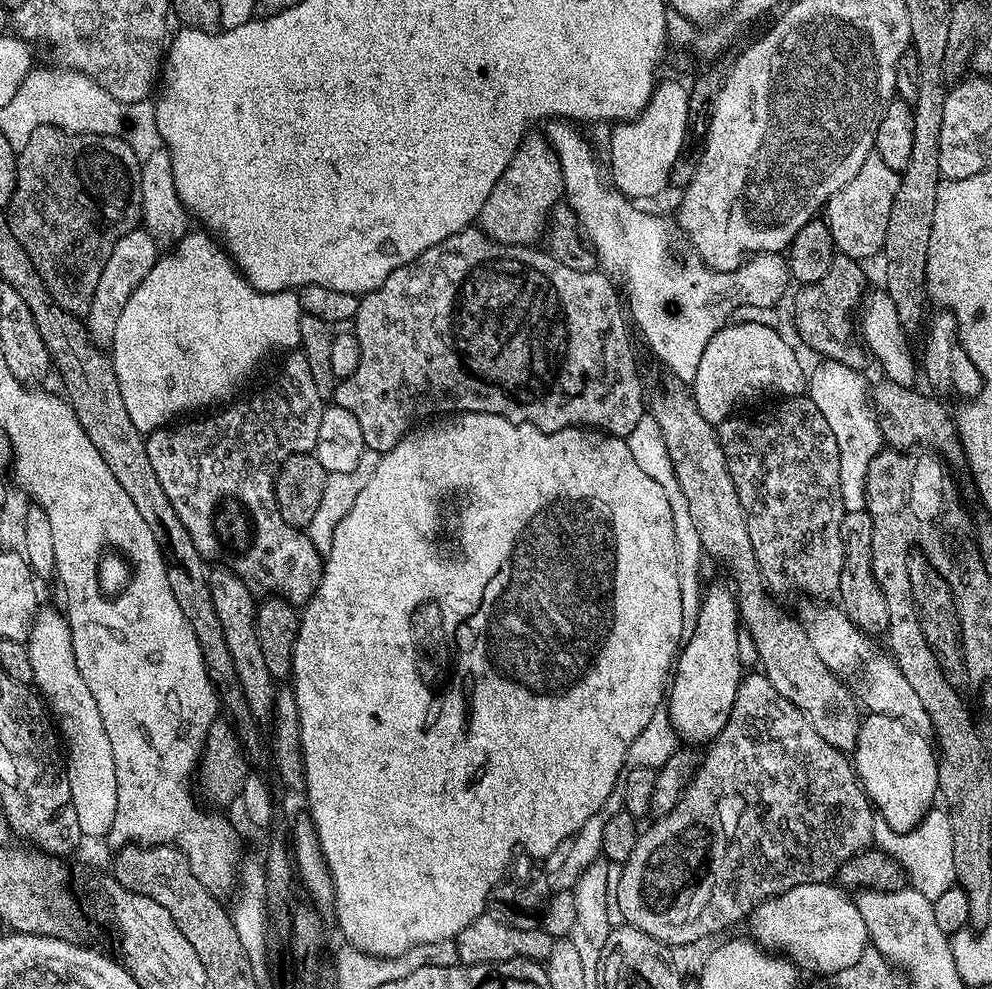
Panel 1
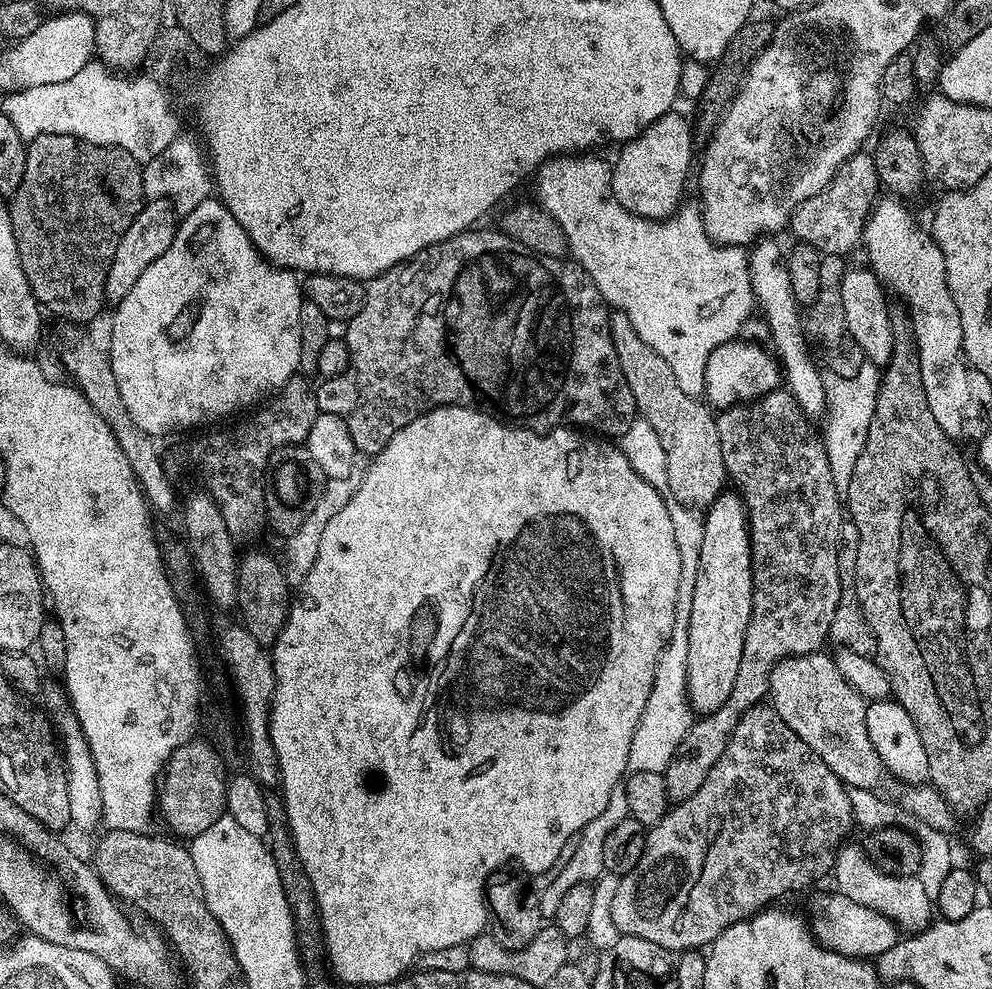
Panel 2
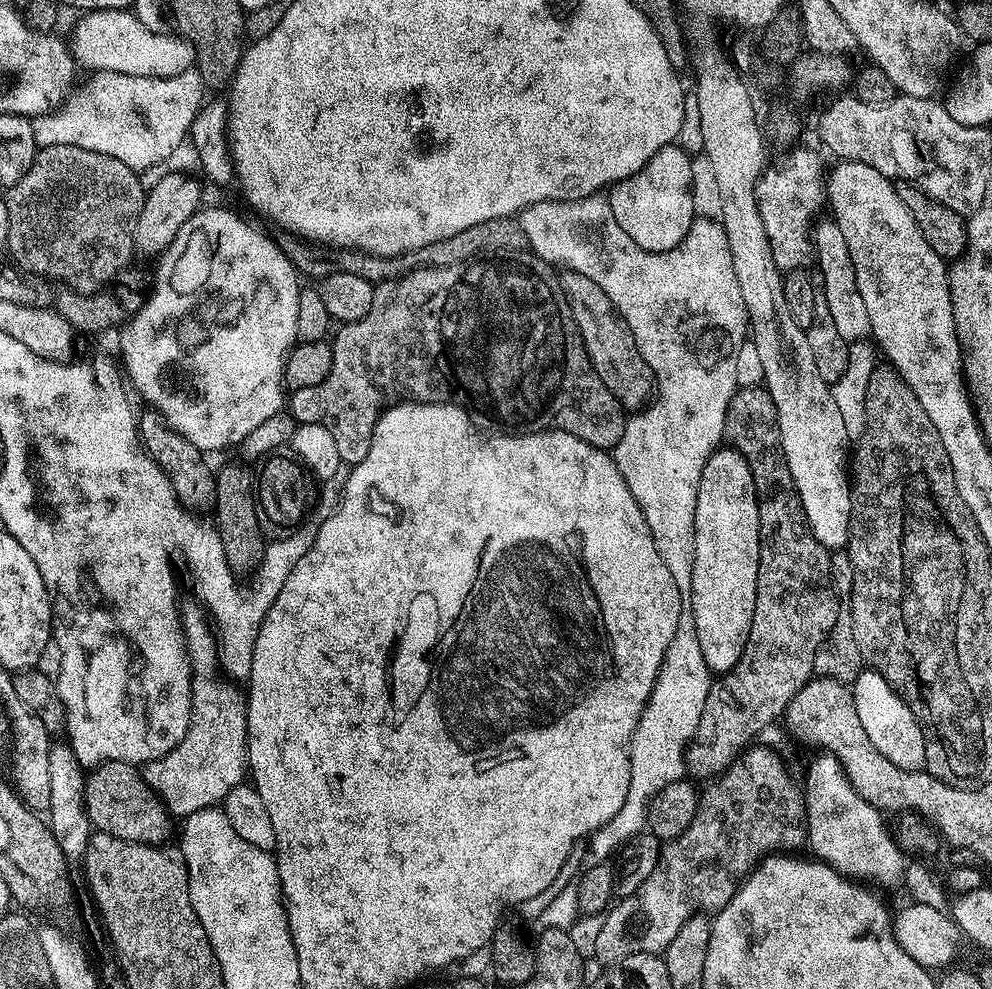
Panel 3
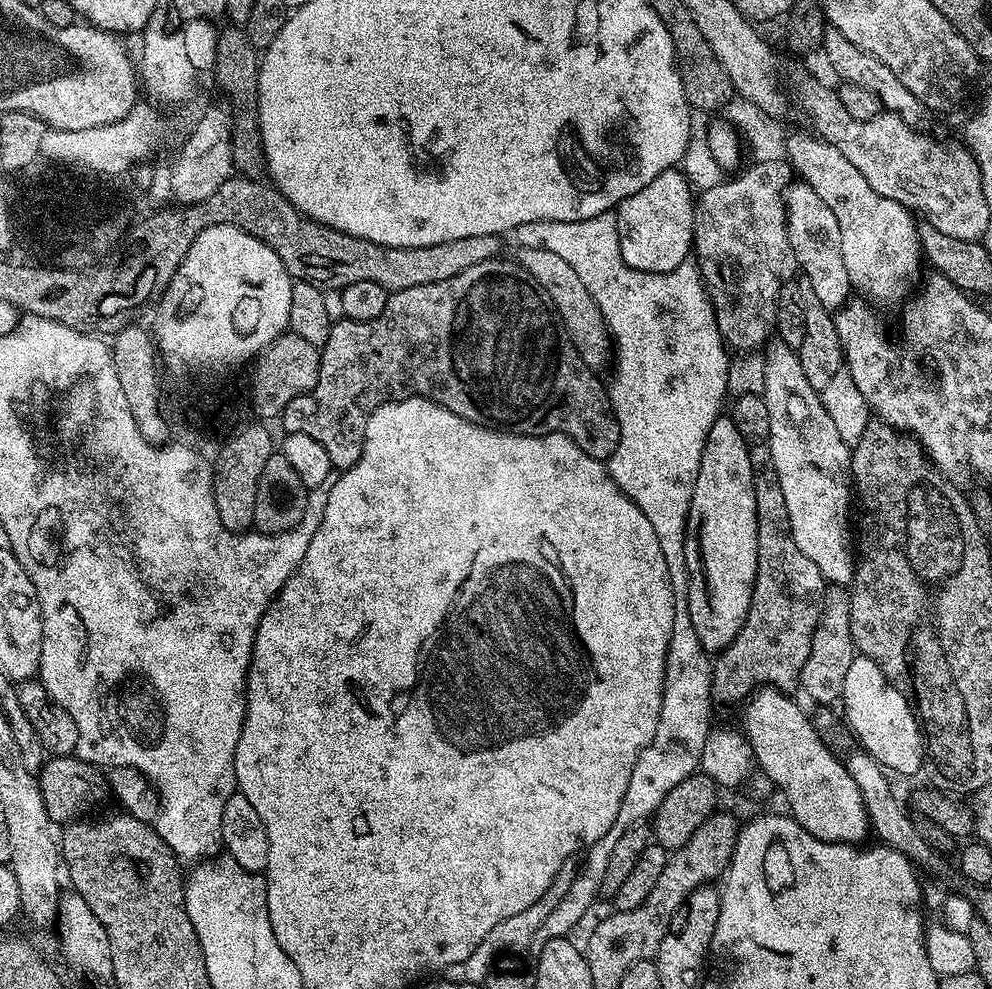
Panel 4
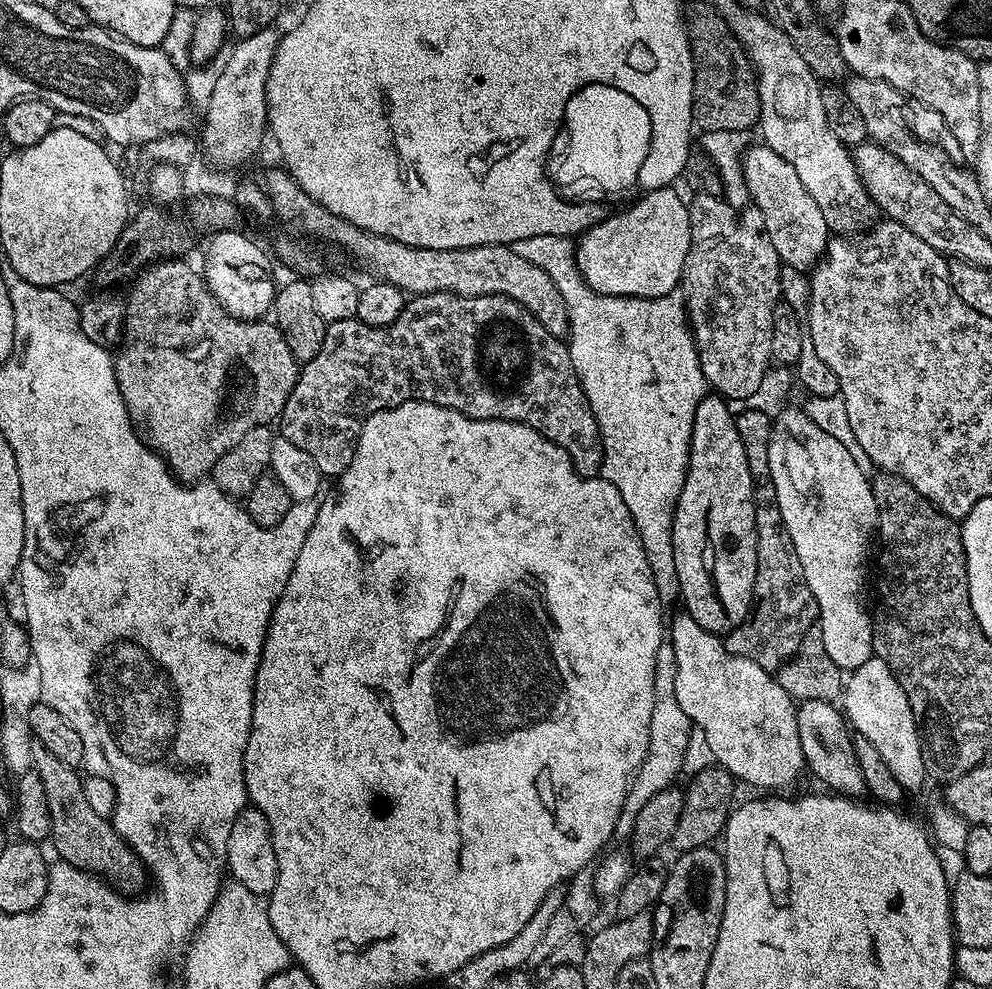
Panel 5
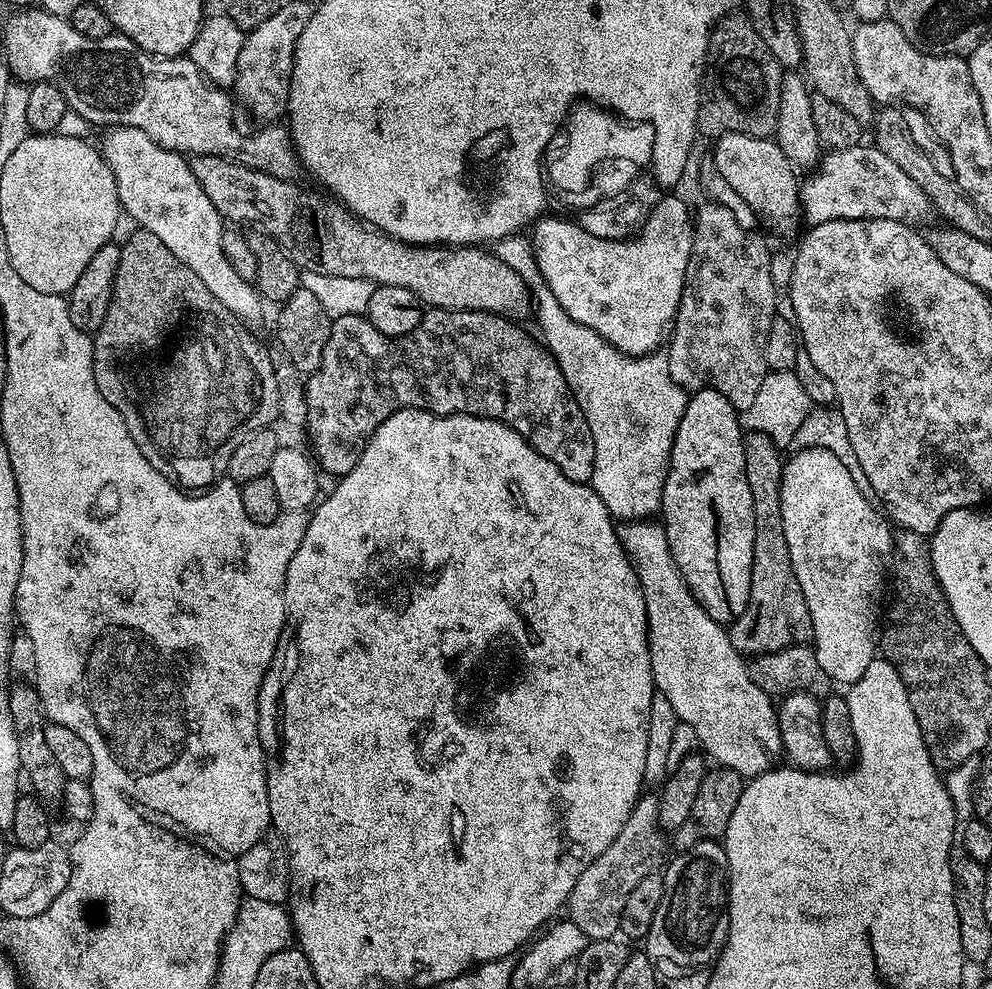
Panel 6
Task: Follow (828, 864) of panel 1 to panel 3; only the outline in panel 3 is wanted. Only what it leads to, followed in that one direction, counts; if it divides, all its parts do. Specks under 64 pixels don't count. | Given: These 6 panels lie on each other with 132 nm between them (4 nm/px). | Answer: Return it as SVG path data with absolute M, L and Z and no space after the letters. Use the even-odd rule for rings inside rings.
M758 745L746 748L725 772L705 787L709 787L705 792L703 789L700 805L690 823L684 827L684 833L677 840L669 840L661 847L654 874L650 874L650 878L646 878L646 882L642 882L634 894L623 897L607 909L606 915L599 921L601 924L596 928L596 960L615 962L639 952L663 953L668 944L674 942L674 934L682 930L690 917L722 911L730 898L734 898L740 885L756 871L761 860L777 854L792 854L797 851L795 848L805 847L808 839L808 809L804 804L801 785L792 781L787 766L772 749Z

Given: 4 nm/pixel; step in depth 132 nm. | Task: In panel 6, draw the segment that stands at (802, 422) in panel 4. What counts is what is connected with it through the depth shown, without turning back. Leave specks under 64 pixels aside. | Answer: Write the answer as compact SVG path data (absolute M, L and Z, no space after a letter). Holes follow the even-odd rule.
M800 448L789 460L787 457L780 473L780 509L782 510L782 530L786 534L786 546L790 546L790 562L794 566L798 586L802 586L802 594L806 598L806 606L810 610L810 618L812 619L811 643L816 649L818 666L822 666L822 670L826 670L829 681L836 683L837 680L838 683L844 684L843 686L851 686L858 682L858 678L862 678L862 674L866 674L866 666L870 666L870 662L877 659L878 656L878 624L876 628L876 619L879 616L881 619L882 616L880 599L883 596L885 599L886 596L886 577L889 575L890 561L894 556L894 532L889 521L882 515L881 509L866 495L865 489L863 487L860 489L856 485L857 477L854 475L853 469L851 467L848 469L840 460L843 459L837 453L825 448Z

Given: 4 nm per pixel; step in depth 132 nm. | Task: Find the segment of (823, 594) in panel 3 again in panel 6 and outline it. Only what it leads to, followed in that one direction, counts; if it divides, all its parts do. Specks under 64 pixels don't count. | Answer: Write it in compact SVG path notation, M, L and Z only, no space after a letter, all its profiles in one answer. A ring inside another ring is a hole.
M748 432L744 438L746 454L746 482L750 482L750 498L754 502L754 562L750 578L750 598L746 602L746 610L727 629L728 637L737 652L745 658L765 656L793 644L808 644L812 639L812 619L806 606L806 598L802 594L802 586L798 586L798 578L794 574L794 566L790 562L790 546L786 546L786 534L782 530L782 510L780 509L780 473L782 471L781 449L772 439L761 432Z

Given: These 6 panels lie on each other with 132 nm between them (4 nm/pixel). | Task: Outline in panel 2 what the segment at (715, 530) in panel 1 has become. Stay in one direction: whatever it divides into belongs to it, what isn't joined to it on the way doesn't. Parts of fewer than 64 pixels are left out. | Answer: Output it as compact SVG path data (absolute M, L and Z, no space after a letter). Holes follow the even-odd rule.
M616 310L609 315L608 329L614 342L614 354L618 354L618 366L622 366L622 374L626 378L626 386L630 386L630 394L634 394L636 411L639 419L650 422L662 442L662 451L666 454L666 474L670 478L670 490L683 504L690 504L697 510L707 509L713 504L726 486L726 473L722 462L722 442L718 442L718 426L713 409L703 399L686 394L682 386L674 378L670 365L664 361L642 338L638 338L638 330L630 323L626 314ZM823 651L811 652L809 656L788 656L785 660L776 663L770 674L768 687L770 705L782 721L825 762L826 766L829 766L835 776L848 788L877 791L883 784L884 778L887 778L888 771L878 757L878 752L870 741L869 731L866 730L867 701L854 690L854 686L850 686L850 682L846 682L835 659L831 655L829 657L824 655Z

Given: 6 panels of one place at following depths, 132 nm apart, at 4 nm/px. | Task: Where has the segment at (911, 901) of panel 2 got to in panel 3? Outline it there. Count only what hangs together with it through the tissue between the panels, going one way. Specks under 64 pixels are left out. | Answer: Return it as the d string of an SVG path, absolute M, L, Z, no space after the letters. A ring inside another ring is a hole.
M820 754L817 756L817 760L808 768L808 777L802 780L804 804L808 809L806 844L809 849L812 847L811 855L819 863L828 865L841 876L848 877L849 880L863 882L868 886L881 884L884 888L892 888L896 883L899 885L905 875L906 856L901 852L889 825L884 825L883 818L885 819L885 817L882 812L856 792L854 786L844 776L842 766L832 755Z

